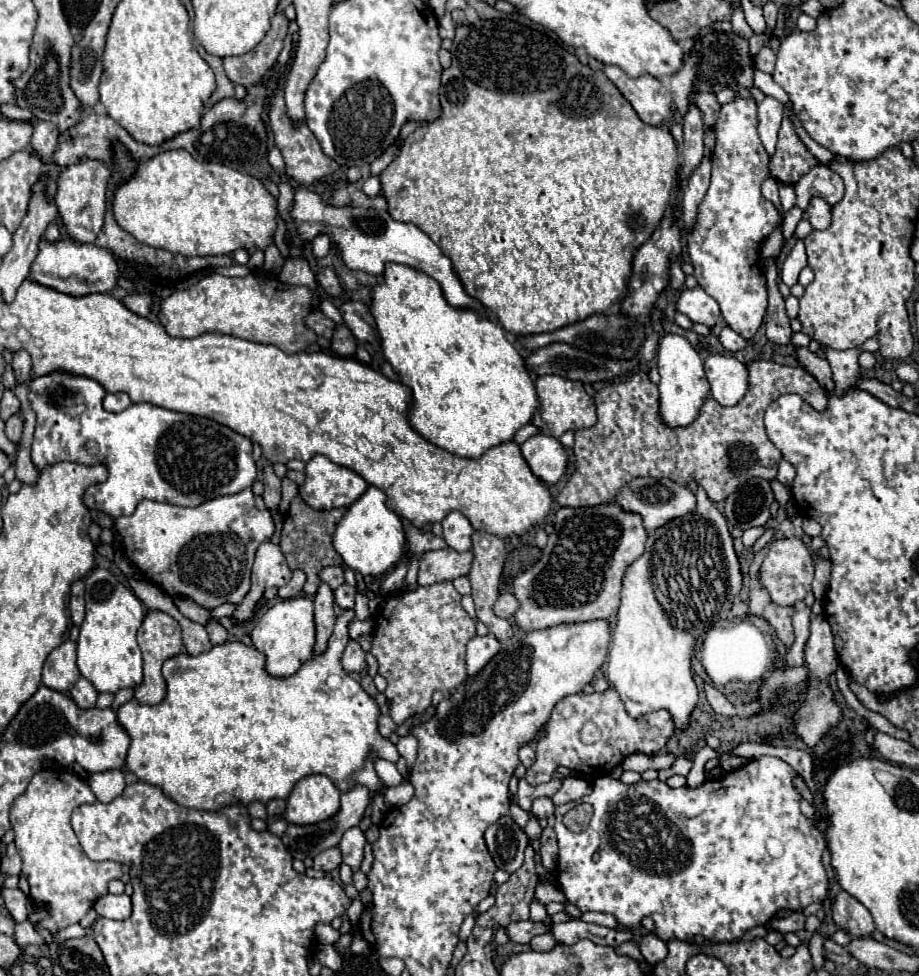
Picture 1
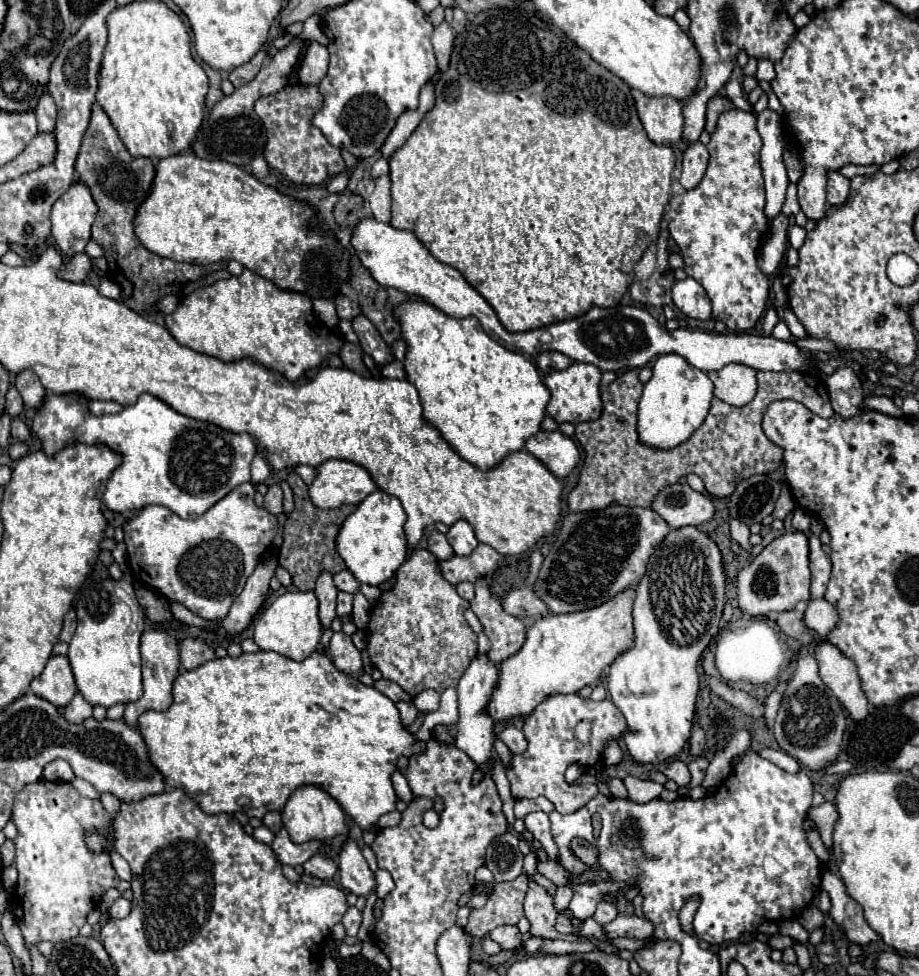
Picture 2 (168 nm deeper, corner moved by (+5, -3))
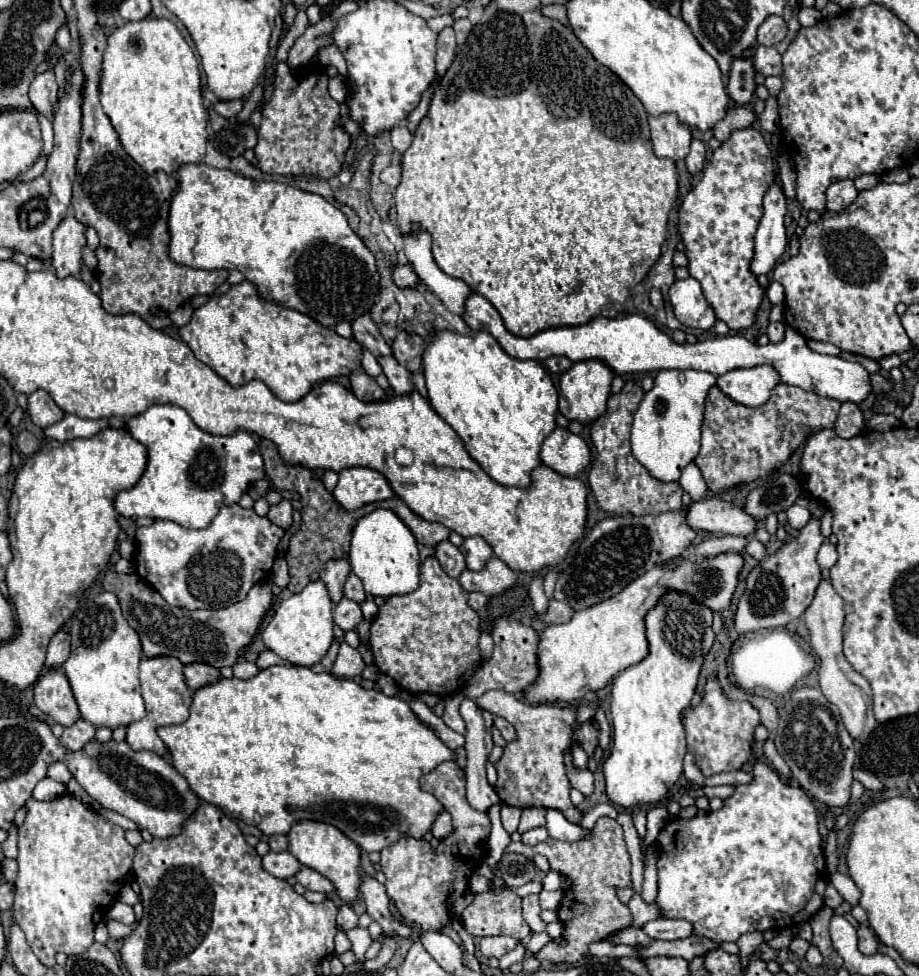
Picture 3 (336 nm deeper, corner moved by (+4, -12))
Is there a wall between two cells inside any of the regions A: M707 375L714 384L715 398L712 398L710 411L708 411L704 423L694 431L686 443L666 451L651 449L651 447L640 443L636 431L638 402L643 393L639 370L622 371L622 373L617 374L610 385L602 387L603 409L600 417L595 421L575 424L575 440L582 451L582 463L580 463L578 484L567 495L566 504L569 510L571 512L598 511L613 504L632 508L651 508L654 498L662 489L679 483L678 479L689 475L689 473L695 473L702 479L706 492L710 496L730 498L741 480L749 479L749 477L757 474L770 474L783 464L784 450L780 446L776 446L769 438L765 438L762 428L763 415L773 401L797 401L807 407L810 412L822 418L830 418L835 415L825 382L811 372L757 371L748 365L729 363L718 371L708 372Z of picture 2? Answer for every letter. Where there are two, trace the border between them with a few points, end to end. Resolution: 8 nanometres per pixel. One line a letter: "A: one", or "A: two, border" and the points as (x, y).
A: two, border (757, 371), (756, 392), (745, 404), (735, 406), (720, 398), (715, 398)

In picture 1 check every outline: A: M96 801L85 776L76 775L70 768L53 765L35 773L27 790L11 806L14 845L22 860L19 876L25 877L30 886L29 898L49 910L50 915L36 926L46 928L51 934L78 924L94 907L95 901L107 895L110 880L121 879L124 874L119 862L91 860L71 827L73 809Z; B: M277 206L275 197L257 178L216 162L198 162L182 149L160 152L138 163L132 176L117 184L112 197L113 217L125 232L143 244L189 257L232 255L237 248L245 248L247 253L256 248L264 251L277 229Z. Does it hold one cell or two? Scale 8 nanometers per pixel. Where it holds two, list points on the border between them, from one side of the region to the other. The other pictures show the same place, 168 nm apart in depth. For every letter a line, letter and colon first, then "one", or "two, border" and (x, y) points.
A: one
B: one

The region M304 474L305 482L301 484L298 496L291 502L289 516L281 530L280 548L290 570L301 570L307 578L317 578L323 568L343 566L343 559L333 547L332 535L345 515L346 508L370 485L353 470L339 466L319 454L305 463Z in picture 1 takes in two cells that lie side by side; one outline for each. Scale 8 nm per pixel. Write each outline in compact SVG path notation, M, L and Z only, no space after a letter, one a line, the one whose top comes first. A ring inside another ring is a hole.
M319 454L313 456L311 460L305 463L304 474L305 482L301 484L298 495L301 495L301 499L317 511L348 508L370 486L353 470L339 466L331 462L329 458Z
M301 495L291 502L289 516L287 516L283 530L281 530L280 547L290 570L301 570L307 575L307 578L317 578L317 574L323 568L343 566L343 559L333 547L332 535L345 512L346 508L317 511L307 505L301 499Z

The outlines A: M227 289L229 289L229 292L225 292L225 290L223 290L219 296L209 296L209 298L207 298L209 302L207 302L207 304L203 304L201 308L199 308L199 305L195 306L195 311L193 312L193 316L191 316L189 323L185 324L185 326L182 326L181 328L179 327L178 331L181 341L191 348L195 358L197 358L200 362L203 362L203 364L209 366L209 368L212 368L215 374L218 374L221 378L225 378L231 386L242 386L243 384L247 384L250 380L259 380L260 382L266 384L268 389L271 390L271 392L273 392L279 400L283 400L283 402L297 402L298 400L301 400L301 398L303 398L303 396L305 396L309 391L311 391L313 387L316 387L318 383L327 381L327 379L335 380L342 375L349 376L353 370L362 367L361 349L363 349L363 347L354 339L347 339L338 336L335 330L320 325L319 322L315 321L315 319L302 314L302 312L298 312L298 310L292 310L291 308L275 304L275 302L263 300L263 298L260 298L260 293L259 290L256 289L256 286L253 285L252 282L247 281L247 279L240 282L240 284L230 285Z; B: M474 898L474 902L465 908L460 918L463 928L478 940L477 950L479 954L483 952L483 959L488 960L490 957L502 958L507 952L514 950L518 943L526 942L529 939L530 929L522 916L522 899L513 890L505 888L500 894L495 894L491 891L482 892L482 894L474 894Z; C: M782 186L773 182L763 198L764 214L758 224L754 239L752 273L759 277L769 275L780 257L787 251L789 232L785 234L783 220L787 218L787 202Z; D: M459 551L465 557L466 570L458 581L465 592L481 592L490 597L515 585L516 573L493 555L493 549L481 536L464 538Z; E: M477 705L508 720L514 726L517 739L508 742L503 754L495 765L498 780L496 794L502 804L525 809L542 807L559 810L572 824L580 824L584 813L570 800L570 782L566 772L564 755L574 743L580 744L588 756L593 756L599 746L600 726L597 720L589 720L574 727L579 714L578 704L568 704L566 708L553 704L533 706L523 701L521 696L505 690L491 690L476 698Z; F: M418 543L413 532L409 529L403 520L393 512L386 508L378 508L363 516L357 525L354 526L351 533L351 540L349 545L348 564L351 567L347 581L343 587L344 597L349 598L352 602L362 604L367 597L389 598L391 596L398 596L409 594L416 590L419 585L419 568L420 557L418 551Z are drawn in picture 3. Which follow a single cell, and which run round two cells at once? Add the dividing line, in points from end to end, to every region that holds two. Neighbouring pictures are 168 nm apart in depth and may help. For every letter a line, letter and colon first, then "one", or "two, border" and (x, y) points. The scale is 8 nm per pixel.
A: one
B: two, border (478, 940), (483, 936), (510, 934), (521, 941)
C: one
D: two, border (493, 555), (481, 569), (466, 569)
E: one
F: two, border (351, 573), (358, 578), (364, 592), (368, 596)

